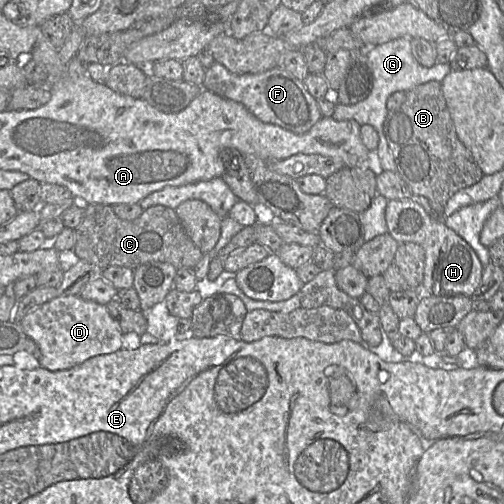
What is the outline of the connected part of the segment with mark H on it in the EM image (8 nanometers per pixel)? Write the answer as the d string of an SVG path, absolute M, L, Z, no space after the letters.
M389 200L385 210L388 233L399 243L414 242L425 251L423 295L472 296L482 279L484 266L473 248L444 222L431 218L424 208L412 200Z

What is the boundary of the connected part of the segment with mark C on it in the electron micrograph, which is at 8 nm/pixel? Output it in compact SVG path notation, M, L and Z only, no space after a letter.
M84 204L85 215L75 229L75 255L99 270L110 266L128 267L134 270L149 262L168 262L176 268L194 268L204 253L187 234L176 210L163 205L145 209L132 221L120 219L112 206Z

